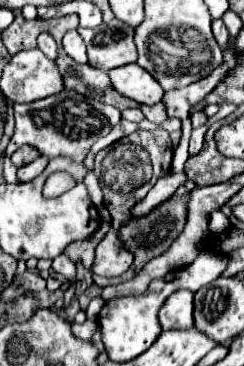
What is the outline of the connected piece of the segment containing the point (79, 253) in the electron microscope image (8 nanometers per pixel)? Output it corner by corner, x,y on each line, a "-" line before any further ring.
109,222
101,224
101,226
97,228
97,232
93,232
87,240
81,240
81,242
71,244
65,254
67,254
73,262
83,262
83,266
85,266
87,270
91,270
91,264
93,264
93,260
95,260
95,246
103,240
103,236
107,234
109,228
111,228

